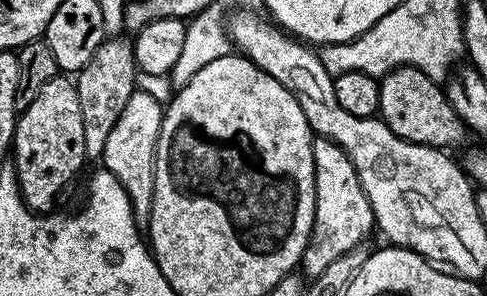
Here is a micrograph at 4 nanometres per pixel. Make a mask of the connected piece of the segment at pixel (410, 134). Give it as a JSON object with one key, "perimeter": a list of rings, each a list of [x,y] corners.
{"perimeter":[[[398,66],[379,79],[379,113],[394,134],[422,146],[452,148],[465,135],[463,122],[449,104],[444,87],[416,66]]]}

